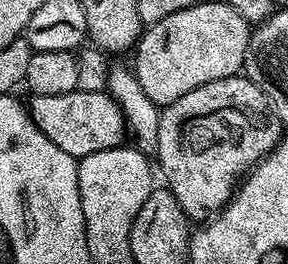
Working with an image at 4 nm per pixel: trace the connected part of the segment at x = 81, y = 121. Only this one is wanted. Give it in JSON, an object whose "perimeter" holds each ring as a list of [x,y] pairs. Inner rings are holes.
{"perimeter":[[[105,89],[64,92],[64,96],[33,95],[29,99],[30,118],[56,144],[56,148],[68,152],[68,156],[81,159],[104,149],[115,149],[123,145],[128,138],[126,118],[119,108],[117,100],[110,97]]]}

